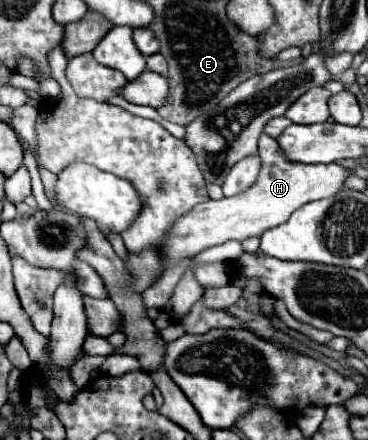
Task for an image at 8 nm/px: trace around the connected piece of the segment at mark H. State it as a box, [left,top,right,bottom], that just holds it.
[128,134,352,292]

